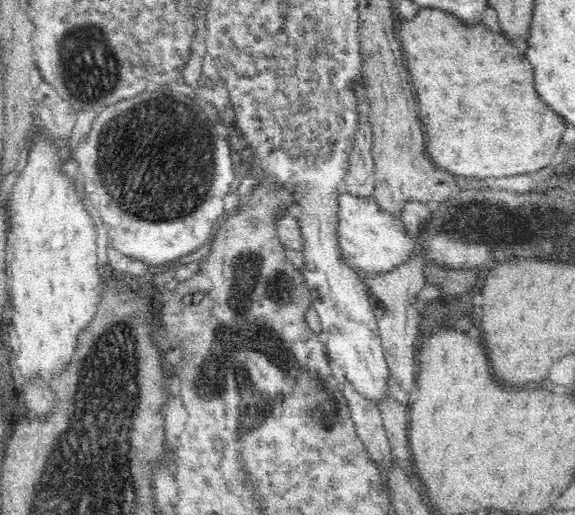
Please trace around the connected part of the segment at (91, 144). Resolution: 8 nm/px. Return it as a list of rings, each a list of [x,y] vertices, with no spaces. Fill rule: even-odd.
[[[166,88],[148,90],[136,97],[120,100],[120,102],[116,102],[112,106],[106,106],[106,108],[102,109],[102,112],[96,115],[93,121],[94,124],[92,124],[86,140],[83,140],[72,149],[70,158],[78,162],[78,179],[82,181],[90,202],[98,211],[107,229],[108,246],[119,250],[122,254],[130,256],[130,258],[140,260],[140,262],[149,265],[152,270],[157,270],[159,265],[172,264],[172,260],[179,260],[181,256],[196,251],[212,239],[218,223],[227,215],[224,211],[225,204],[223,200],[235,178],[232,171],[232,164],[235,161],[234,149],[229,146],[228,138],[215,128],[214,121],[208,117],[206,110],[200,107],[198,101],[193,98],[193,94],[190,96],[172,94]]]

